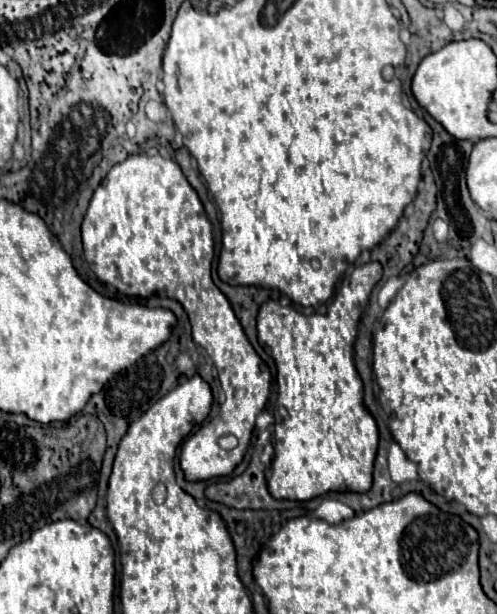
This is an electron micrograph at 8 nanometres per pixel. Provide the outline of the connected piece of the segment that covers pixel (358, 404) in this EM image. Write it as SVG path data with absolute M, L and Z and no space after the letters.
M366 263L348 273L328 311L302 315L292 307L284 307L270 299L258 311L258 341L276 363L278 404L290 411L290 419L275 424L273 432L274 458L268 475L268 491L274 499L308 501L332 491L366 493L372 485L372 467L378 449L378 429L372 415L362 405L362 379L352 361L352 343L356 339L360 313L368 303L374 285L382 279L380 263Z

